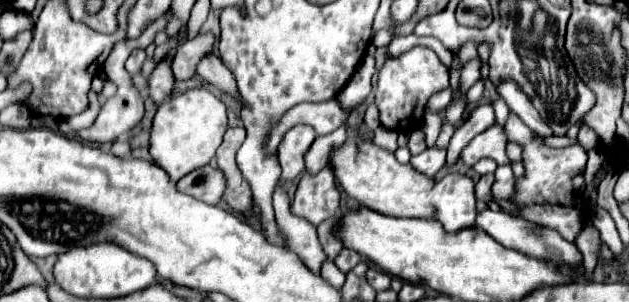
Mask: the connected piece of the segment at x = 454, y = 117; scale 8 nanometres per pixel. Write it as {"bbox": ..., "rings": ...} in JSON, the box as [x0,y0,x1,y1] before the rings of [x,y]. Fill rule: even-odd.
{"bbox":[445,98,465,126],"rings":[[[461,98],[459,102],[455,102],[455,104],[447,110],[447,114],[445,114],[445,116],[447,116],[447,120],[449,120],[451,124],[455,124],[455,126],[457,126],[457,124],[463,120],[463,112],[465,112],[465,100]]]}

